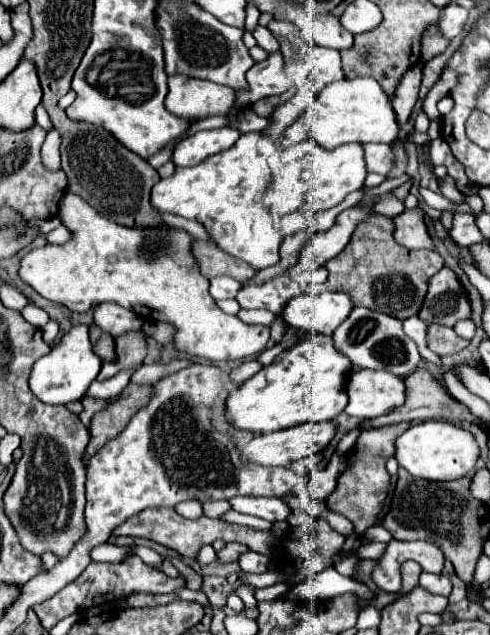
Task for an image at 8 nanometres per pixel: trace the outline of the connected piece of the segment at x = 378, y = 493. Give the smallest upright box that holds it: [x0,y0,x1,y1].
[329,423,409,545]

